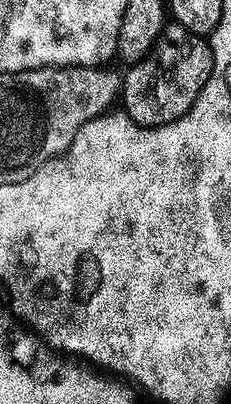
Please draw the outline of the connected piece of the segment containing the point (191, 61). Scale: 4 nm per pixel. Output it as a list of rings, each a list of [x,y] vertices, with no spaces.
[[[177,24],[167,25],[154,49],[125,71],[120,95],[125,114],[137,126],[168,126],[182,118],[196,104],[204,84],[208,84],[214,57],[203,35],[188,32]]]

